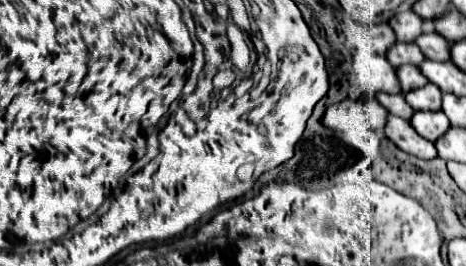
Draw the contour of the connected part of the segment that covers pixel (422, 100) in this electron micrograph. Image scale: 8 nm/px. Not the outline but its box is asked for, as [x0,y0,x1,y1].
[405,84,441,112]

